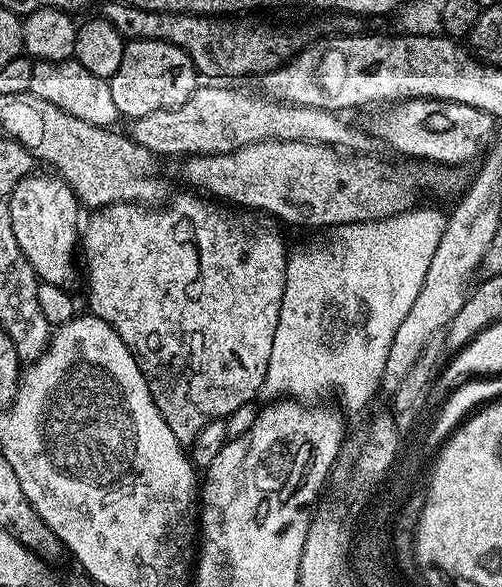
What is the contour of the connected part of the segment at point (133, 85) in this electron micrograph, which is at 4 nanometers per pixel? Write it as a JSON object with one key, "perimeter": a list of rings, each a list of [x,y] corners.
{"perimeter":[[[132,39],[126,43],[120,69],[111,77],[112,102],[119,116],[133,121],[156,113],[156,109],[172,109],[184,105],[200,86],[200,76],[192,57],[184,49],[159,39]]]}

